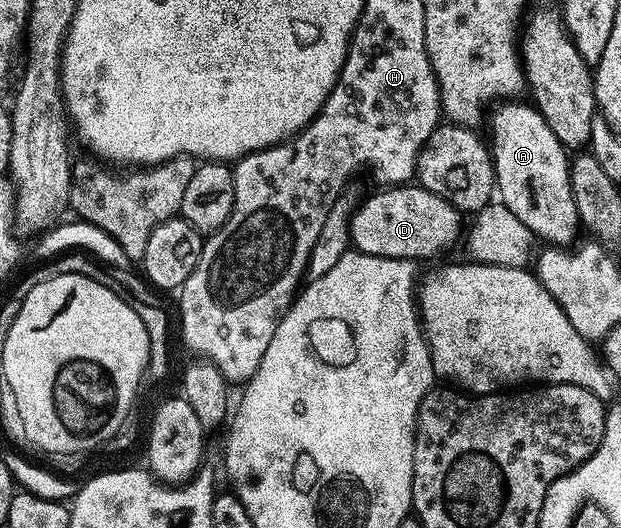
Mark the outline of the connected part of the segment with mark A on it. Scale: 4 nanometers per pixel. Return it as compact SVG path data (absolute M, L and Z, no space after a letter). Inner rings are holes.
M535 108L529 110L529 114L496 114L492 118L492 142L490 138L490 153L496 168L496 190L498 191L499 201L503 203L503 205L508 206L535 235L540 237L541 234L544 238L552 238L548 240L560 240L556 238L572 238L576 234L576 229L578 231L581 229L582 223L580 221L580 212L576 207L574 192L572 191L569 151L566 149L564 143L561 142L560 137L558 137L558 135L550 128L548 121L540 115L540 111Z

